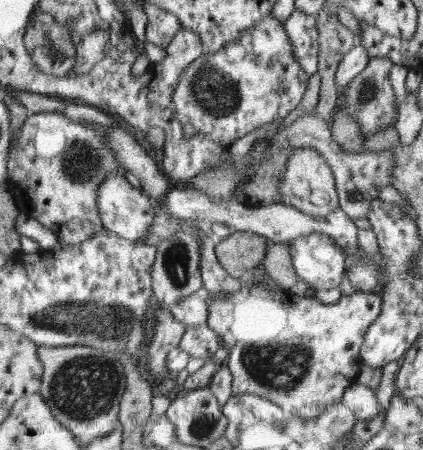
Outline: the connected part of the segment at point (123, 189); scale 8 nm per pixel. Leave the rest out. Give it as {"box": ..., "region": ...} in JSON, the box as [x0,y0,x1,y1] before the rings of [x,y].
{"box":[98,172,155,243],"region":[[[124,172],[112,173],[112,176],[101,184],[98,199],[101,217],[104,219],[105,229],[119,234],[119,237],[143,243],[151,225],[155,223],[155,206],[149,196],[142,189],[133,188],[123,174]]]}

